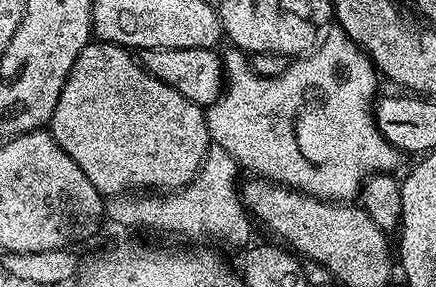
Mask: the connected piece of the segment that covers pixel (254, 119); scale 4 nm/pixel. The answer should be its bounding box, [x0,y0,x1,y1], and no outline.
[205,26,401,202]

